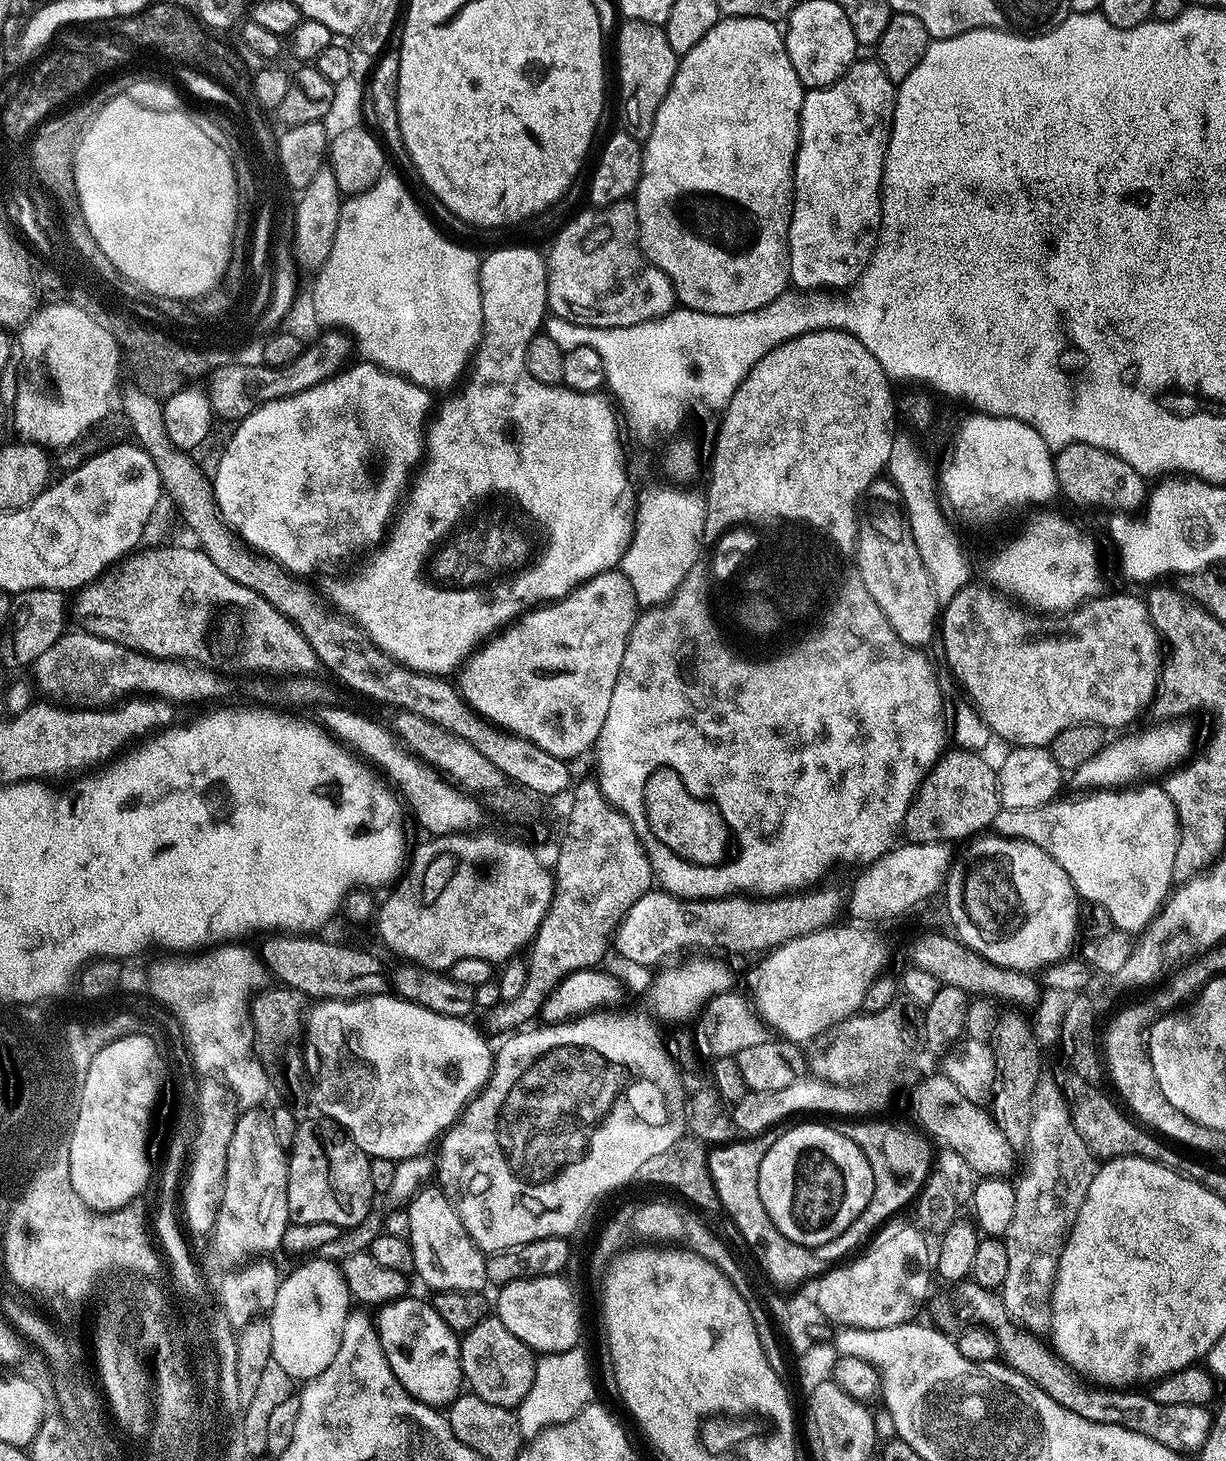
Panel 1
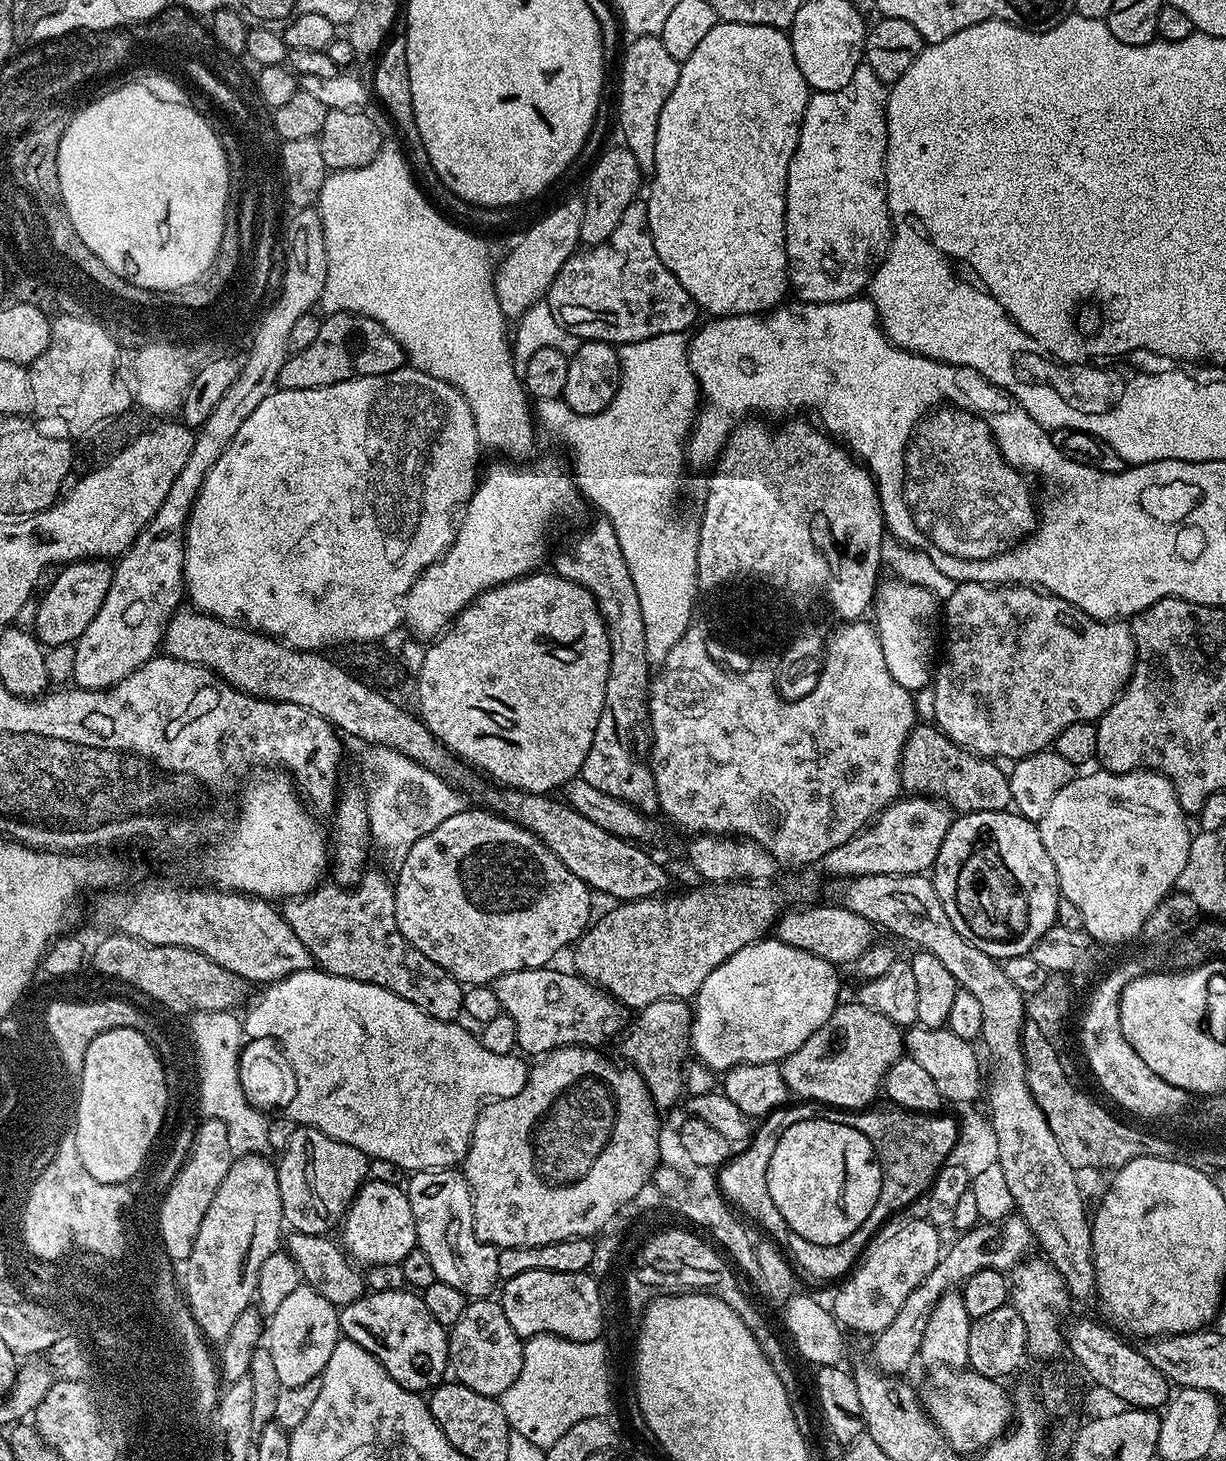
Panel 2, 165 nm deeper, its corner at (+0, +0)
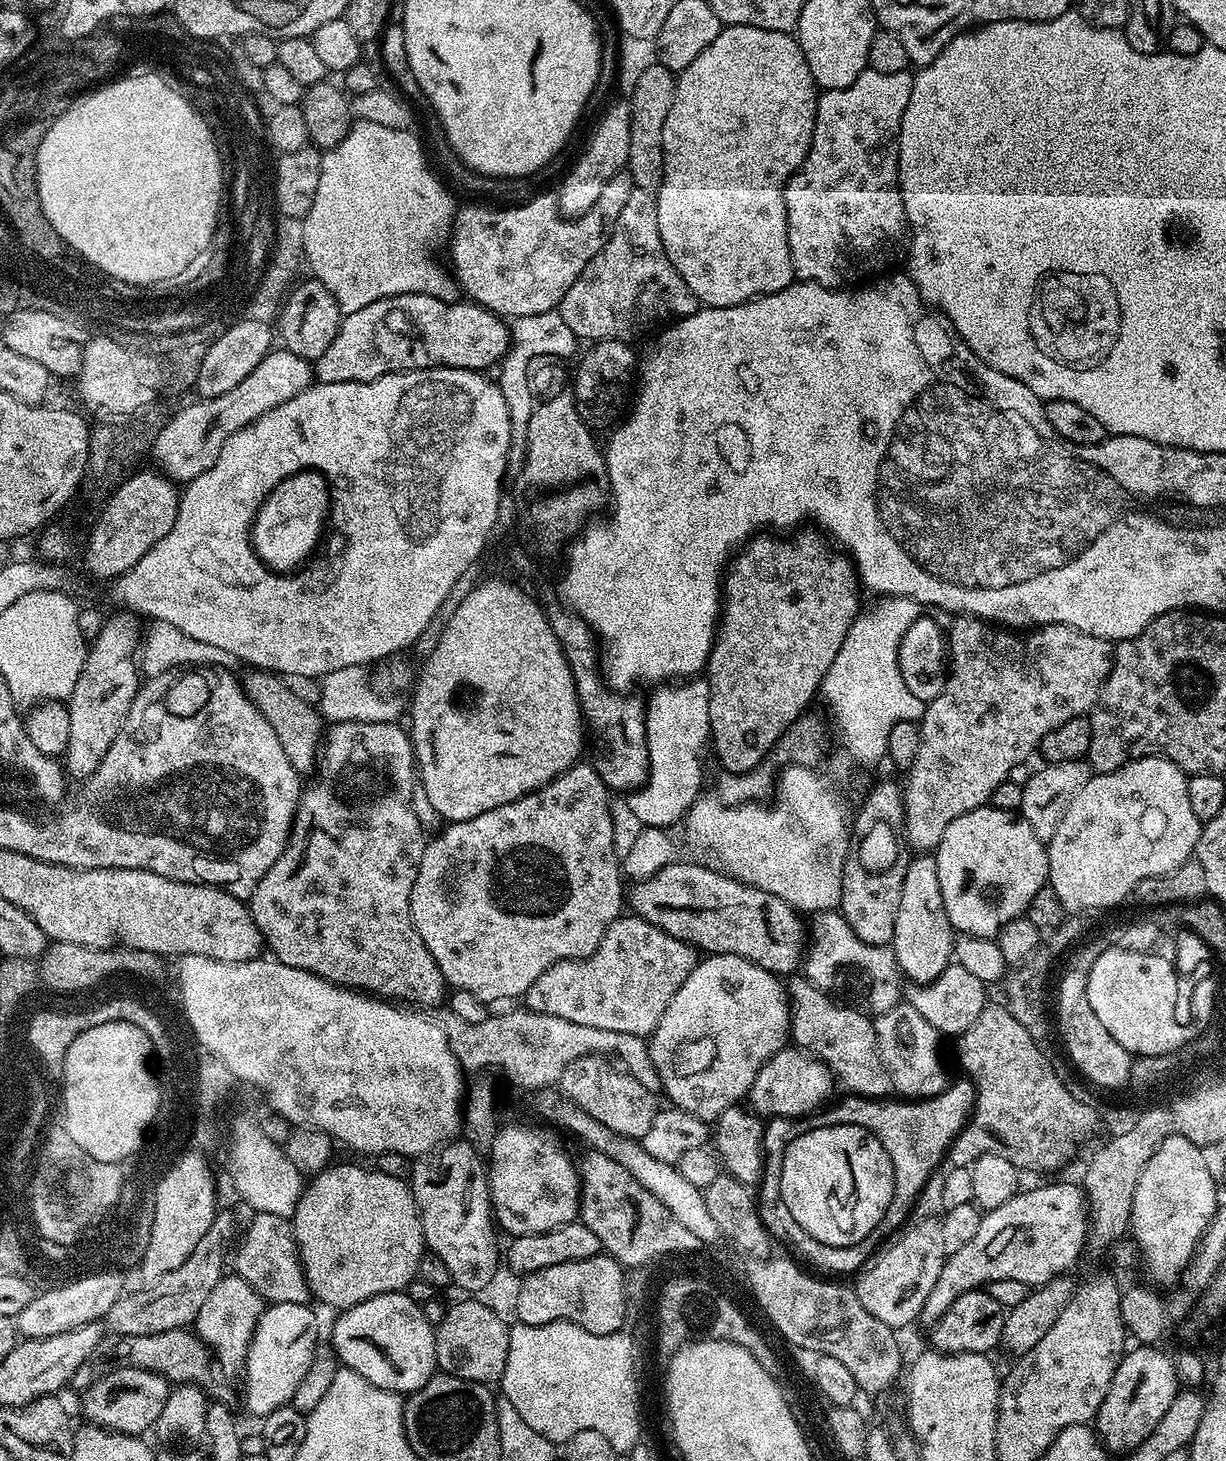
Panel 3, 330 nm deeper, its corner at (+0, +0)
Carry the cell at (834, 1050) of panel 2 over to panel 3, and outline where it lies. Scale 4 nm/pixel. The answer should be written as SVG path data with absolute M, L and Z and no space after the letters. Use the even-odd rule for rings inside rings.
M785 1046L760 1067L748 1091L746 1104L761 1118L805 1117L809 1113L815 1113L825 1103L823 1100L831 1094L832 1084L834 1085L834 1073L824 1061L795 1047Z

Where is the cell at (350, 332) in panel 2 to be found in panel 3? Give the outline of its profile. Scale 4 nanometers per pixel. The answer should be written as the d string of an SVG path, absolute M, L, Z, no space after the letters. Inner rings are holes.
M411 292L410 294L398 294L397 296L391 296L390 298L382 298L378 302L370 302L370 306L362 306L362 310L354 310L353 312L347 313L340 321L340 329L338 330L338 334L334 334L334 342L330 342L329 348L326 350L326 354L322 354L322 358L318 358L314 362L314 376L319 383L322 384L333 384L334 382L366 382L367 380L377 380L378 378L382 378L386 374L394 374L395 372L417 372L418 370L422 370L423 368L471 368L473 370L488 370L484 368L488 368L493 364L493 366L499 365L501 361L503 361L504 356L508 353L508 346L512 342L512 334L509 328L509 325L505 323L501 317L497 316L495 312L489 310L489 308L482 308L479 304L474 304L471 302L463 302L464 304L452 304L456 302L449 302L447 299L438 297L438 296L427 296L426 294L422 294L421 292Z

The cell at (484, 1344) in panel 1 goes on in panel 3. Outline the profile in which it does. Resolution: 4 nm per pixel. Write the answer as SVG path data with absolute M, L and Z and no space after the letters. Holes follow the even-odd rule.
M464 1298L456 1305L449 1307L444 1313L442 1322L435 1325L436 1330L436 1366L441 1373L458 1378L466 1378L470 1382L478 1382L489 1386L495 1385L506 1370L506 1354L508 1353L508 1329L506 1320L487 1308L477 1298Z

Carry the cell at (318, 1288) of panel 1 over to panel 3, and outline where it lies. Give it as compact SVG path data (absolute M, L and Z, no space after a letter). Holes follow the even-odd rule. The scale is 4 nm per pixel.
M271 1304L265 1307L252 1331L252 1338L247 1348L247 1355L242 1365L242 1380L244 1378L244 1404L257 1418L270 1415L283 1404L291 1404L294 1390L298 1390L298 1382L310 1370L310 1362L318 1347L316 1340L316 1316L308 1304Z

